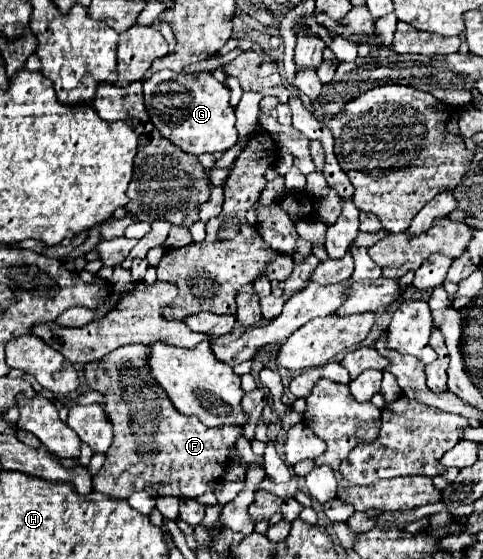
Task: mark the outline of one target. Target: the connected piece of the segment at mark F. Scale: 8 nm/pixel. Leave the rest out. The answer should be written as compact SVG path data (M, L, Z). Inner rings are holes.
M128 344L102 358L104 370L96 362L84 368L88 386L106 396L104 410L114 426L114 442L102 470L92 478L92 488L114 498L128 498L136 490L146 490L154 498L198 498L210 482L222 478L228 448L242 436L242 430L236 426L208 428L198 418L178 414L164 390L148 378L144 354L148 354L144 344Z

